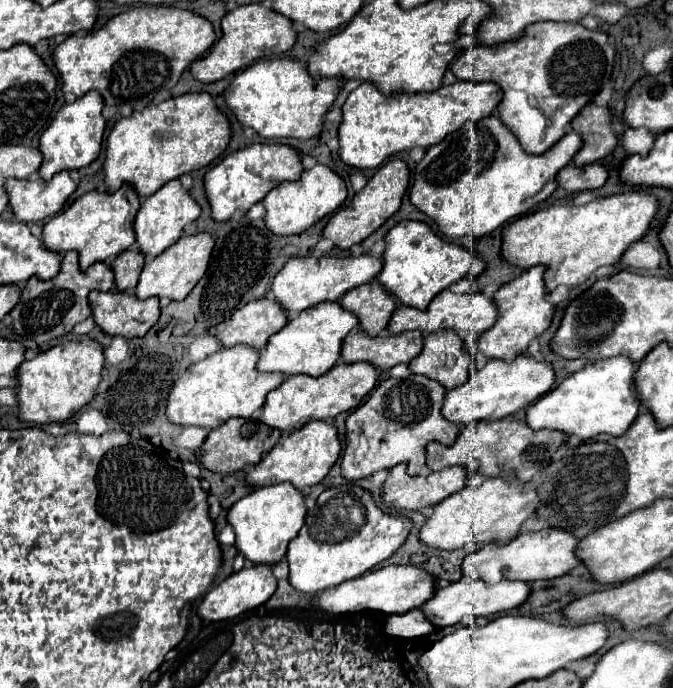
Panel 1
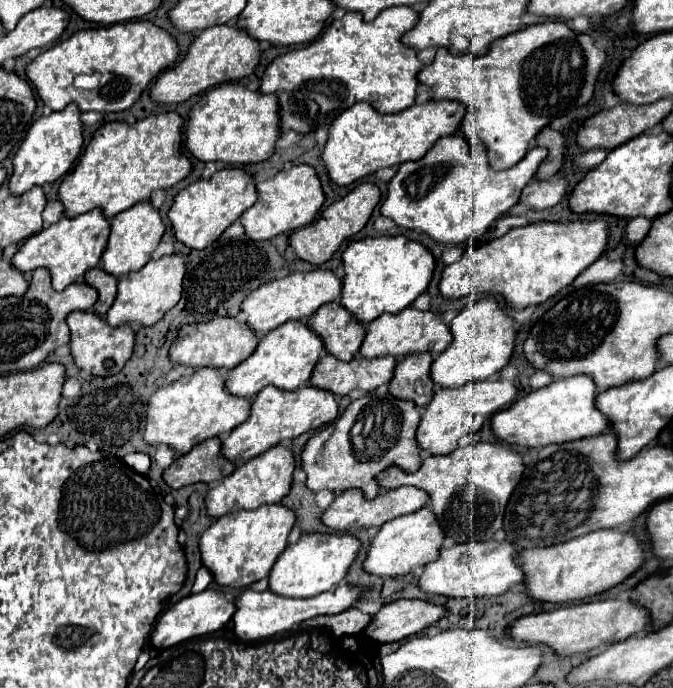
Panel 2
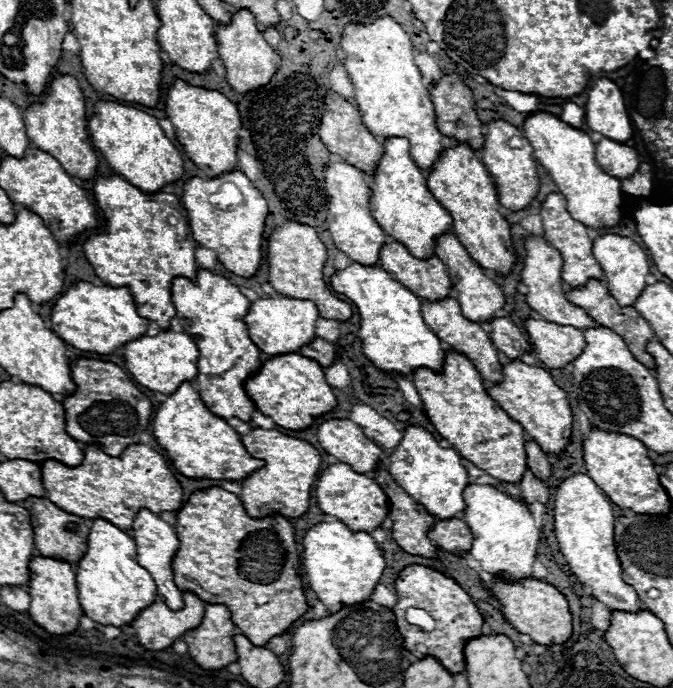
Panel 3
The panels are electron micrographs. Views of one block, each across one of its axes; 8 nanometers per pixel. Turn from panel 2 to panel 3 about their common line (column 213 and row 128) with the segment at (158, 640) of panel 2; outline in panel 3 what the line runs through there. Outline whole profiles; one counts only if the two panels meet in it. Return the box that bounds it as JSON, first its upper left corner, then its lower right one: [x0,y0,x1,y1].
[586,78,634,144]

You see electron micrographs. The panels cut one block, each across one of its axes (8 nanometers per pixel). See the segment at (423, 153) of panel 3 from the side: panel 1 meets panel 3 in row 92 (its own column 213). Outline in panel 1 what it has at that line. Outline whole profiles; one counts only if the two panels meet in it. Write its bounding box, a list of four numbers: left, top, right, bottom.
[166,348,282,428]

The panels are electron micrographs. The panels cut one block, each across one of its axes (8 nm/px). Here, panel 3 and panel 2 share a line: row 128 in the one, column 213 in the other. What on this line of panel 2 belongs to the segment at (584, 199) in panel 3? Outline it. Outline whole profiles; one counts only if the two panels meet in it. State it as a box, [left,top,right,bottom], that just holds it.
[200,504,294,588]

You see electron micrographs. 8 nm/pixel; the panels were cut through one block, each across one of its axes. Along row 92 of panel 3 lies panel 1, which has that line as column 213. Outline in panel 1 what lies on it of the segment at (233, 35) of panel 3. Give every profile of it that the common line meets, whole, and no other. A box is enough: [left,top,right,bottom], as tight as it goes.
[134,232,214,300]

